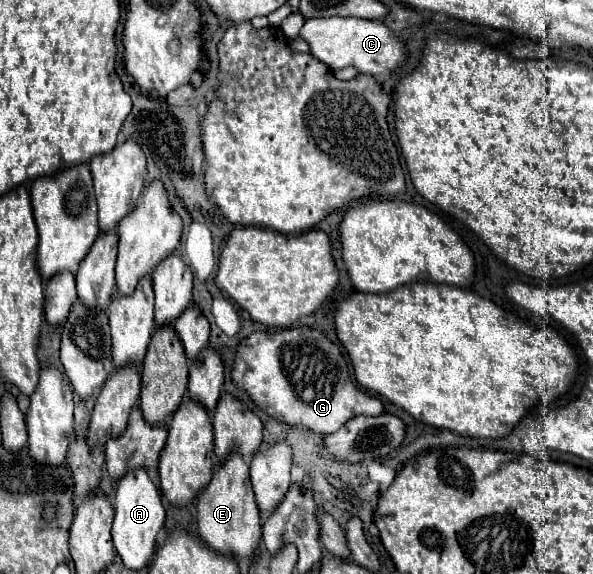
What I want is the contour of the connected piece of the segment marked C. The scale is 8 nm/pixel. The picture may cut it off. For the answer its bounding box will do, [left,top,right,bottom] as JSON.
[300,17,406,75]

